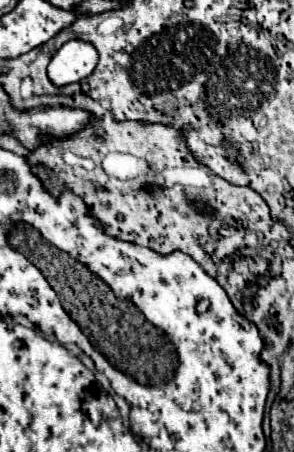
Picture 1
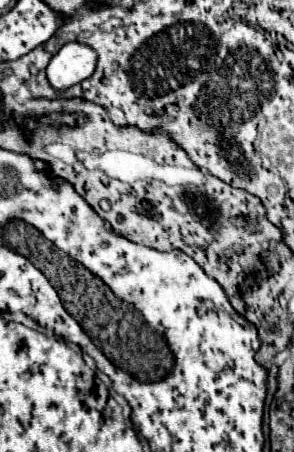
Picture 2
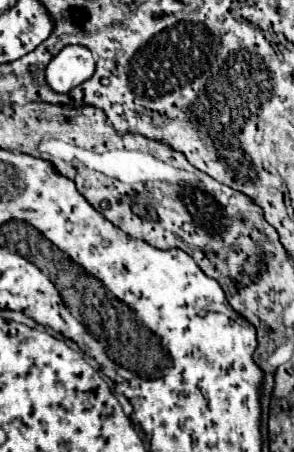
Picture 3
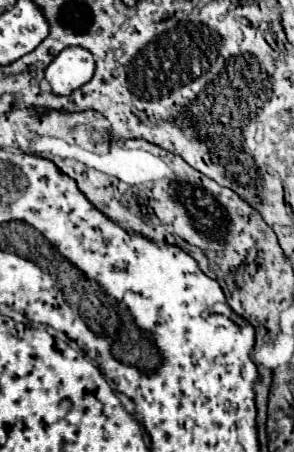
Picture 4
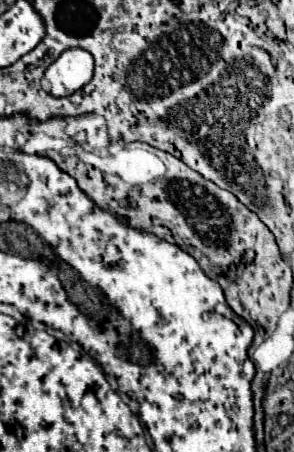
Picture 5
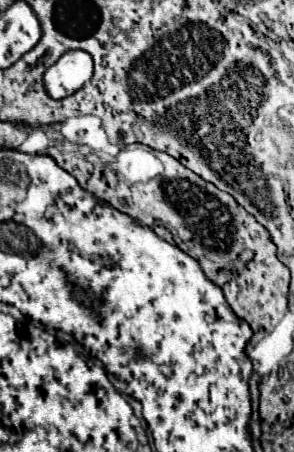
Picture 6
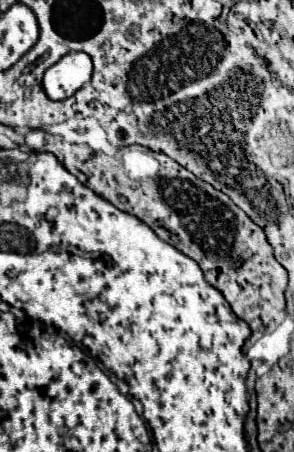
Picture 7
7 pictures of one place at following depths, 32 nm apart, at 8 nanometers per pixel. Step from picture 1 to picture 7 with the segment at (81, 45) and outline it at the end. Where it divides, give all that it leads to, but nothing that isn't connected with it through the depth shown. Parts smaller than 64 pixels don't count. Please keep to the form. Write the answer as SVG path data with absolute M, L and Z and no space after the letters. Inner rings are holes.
M70 52L44 72L42 88L50 100L74 96L92 76L92 60L84 52Z

